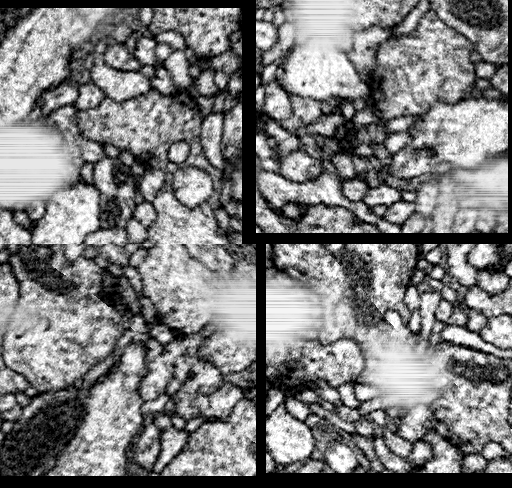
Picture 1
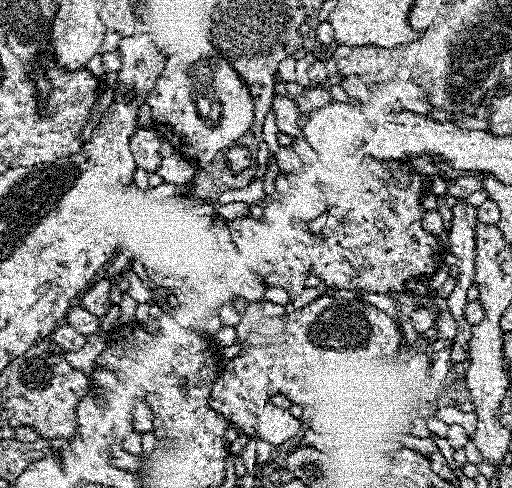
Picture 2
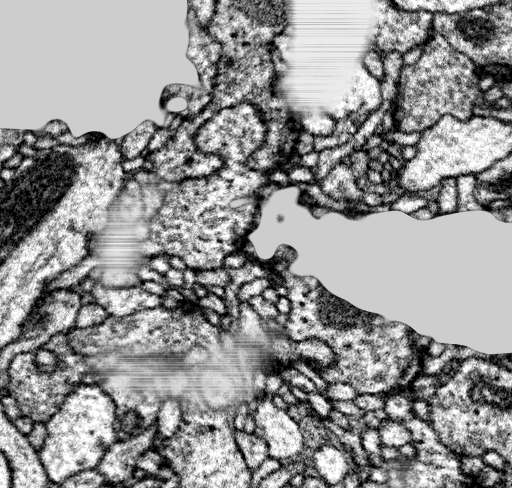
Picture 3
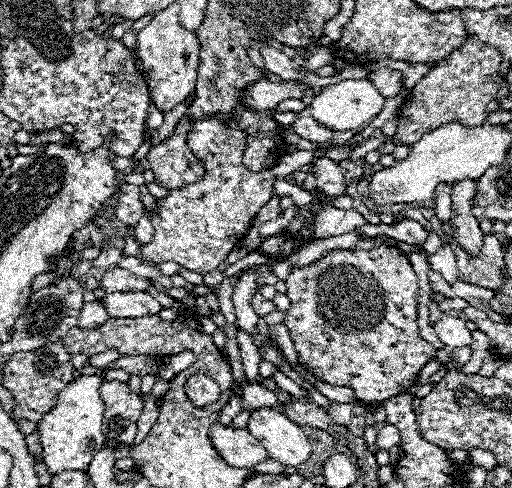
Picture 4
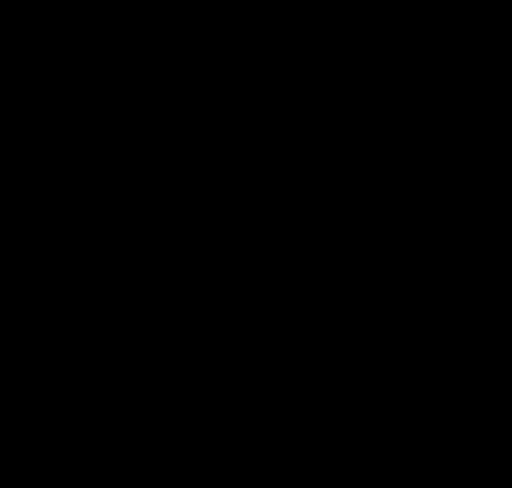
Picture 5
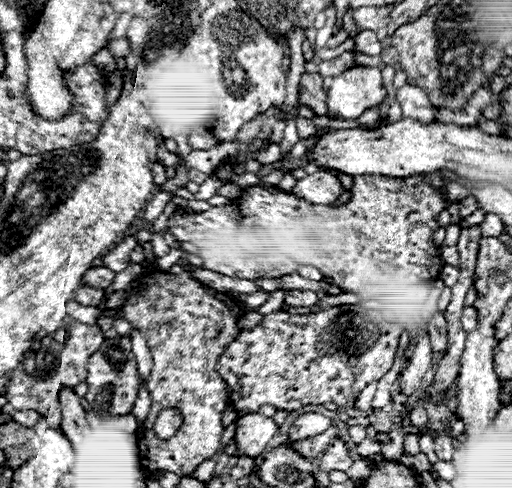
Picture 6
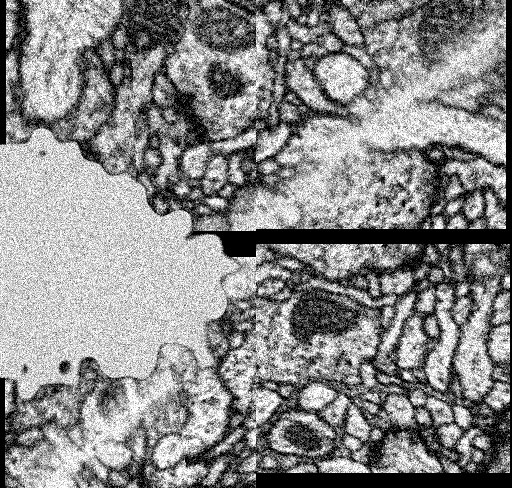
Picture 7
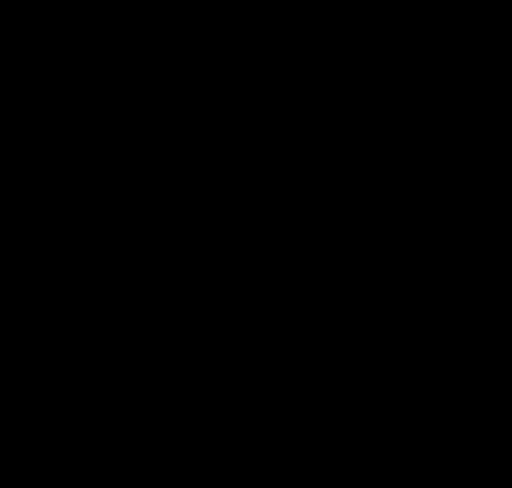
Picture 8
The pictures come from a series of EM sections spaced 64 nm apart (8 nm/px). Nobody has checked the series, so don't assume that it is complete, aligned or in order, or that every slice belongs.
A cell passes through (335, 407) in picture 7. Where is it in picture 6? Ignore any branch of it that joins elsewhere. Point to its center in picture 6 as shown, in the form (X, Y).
(310, 448)

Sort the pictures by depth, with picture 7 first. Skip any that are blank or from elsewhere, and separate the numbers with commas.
7, 6, 2, 1, 3, 4

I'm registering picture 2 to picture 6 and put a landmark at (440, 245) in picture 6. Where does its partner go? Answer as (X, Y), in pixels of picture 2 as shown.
(437, 232)

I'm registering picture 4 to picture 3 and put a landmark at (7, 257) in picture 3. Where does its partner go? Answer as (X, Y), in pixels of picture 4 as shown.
(6, 252)

